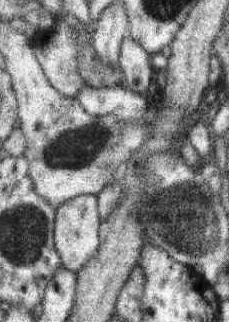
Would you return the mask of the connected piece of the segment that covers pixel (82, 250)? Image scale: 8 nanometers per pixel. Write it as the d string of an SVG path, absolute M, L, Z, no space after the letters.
M86 194L71 199L59 208L57 219L57 246L68 268L79 272L101 250L102 227L106 221L101 214L98 194Z

